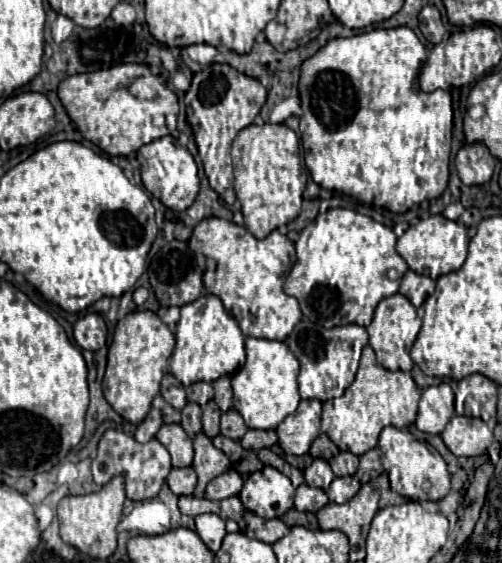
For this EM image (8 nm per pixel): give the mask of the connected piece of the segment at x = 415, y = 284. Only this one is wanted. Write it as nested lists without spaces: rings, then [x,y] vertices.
[[[406,271],[400,281],[400,293],[412,301],[414,307],[420,307],[428,295],[434,293],[436,283],[430,277],[418,275],[414,271]]]

